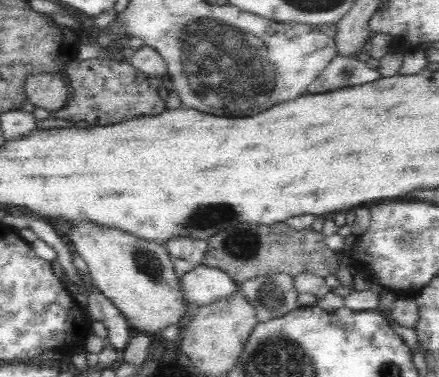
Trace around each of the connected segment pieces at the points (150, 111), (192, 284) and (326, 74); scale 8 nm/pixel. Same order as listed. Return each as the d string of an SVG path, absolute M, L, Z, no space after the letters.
M91 58L79 61L70 59L62 73L69 76L68 84L72 86L72 100L60 110L52 112L52 118L60 120L84 120L88 125L116 124L140 116L159 115L167 109L166 98L160 97L157 89L152 88L143 72L138 70L128 58L115 61L114 58Z
M204 264L193 267L181 278L183 297L190 304L201 307L231 297L238 285L223 270Z
M336 55L322 74L308 88L306 94L327 93L348 86L358 86L380 78L380 73L354 57Z

